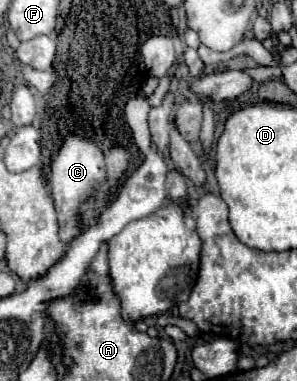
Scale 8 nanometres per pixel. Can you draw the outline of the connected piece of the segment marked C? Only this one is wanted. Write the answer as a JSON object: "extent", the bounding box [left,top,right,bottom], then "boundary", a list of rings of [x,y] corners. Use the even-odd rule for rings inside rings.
{"extent":[49,133,105,241],"boundary":[[[69,133],[59,151],[51,157],[51,175],[49,175],[49,187],[53,191],[53,199],[55,199],[55,207],[57,207],[57,217],[59,217],[59,225],[61,225],[61,239],[63,241],[71,241],[75,239],[81,229],[79,229],[79,215],[77,215],[77,207],[79,203],[89,197],[95,189],[97,183],[103,181],[105,177],[105,169],[103,169],[103,153],[99,151],[99,145],[95,143],[95,139],[89,139],[87,135],[81,133]]]}

